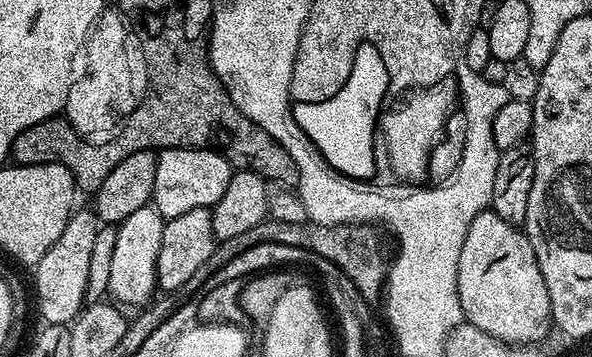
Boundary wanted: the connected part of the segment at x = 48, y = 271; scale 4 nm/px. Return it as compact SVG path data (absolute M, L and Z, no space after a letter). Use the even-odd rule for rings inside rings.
M76 209L71 212L69 221L65 225L65 229L61 232L61 237L57 237L57 241L53 241L53 245L45 253L45 257L41 257L41 261L34 264L35 271L35 303L39 306L39 315L44 320L44 324L53 323L70 324L75 316L83 310L85 304L85 281L89 277L89 253L93 253L93 241L97 230L97 220L90 210L82 211Z

